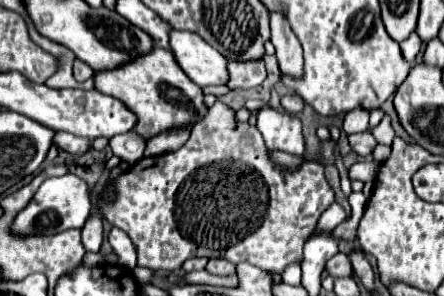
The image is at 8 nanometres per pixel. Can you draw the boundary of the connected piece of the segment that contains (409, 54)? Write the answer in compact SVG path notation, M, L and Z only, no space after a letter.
M412 32L408 40L400 42L400 50L402 50L402 58L404 58L408 64L412 64L414 58L418 56L418 52L422 50L422 40L420 40L420 36L418 36L416 32Z

